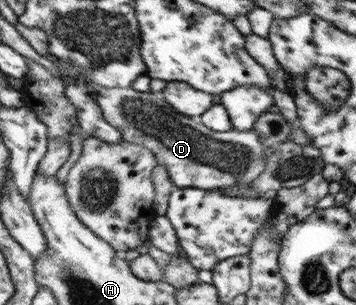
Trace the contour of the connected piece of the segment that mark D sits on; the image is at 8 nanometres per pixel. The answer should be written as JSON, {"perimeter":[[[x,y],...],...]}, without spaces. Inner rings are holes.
{"perimeter":[[[96,87],[92,91],[94,101],[98,103],[99,110],[104,119],[112,127],[120,130],[121,139],[136,145],[143,145],[149,149],[157,159],[157,165],[168,170],[171,180],[178,188],[198,189],[233,189],[239,187],[244,190],[253,179],[256,179],[266,165],[265,145],[261,142],[258,131],[254,128],[248,131],[214,131],[208,129],[202,122],[196,123],[194,119],[185,117],[182,113],[176,112],[166,103],[162,92],[139,92],[133,87],[104,88]]]}

